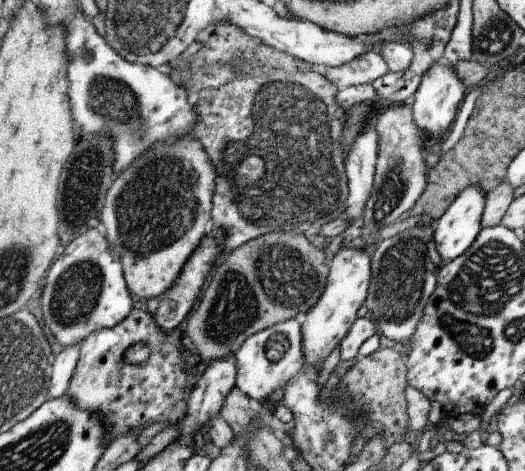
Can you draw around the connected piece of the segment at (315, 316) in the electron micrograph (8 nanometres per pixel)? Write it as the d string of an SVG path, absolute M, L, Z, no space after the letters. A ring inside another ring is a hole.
M334 247L334 257L330 261L330 275L326 290L319 303L301 318L304 333L304 350L310 364L323 362L325 357L337 347L349 333L357 319L359 309L370 294L373 277L373 255L367 250L353 247Z

